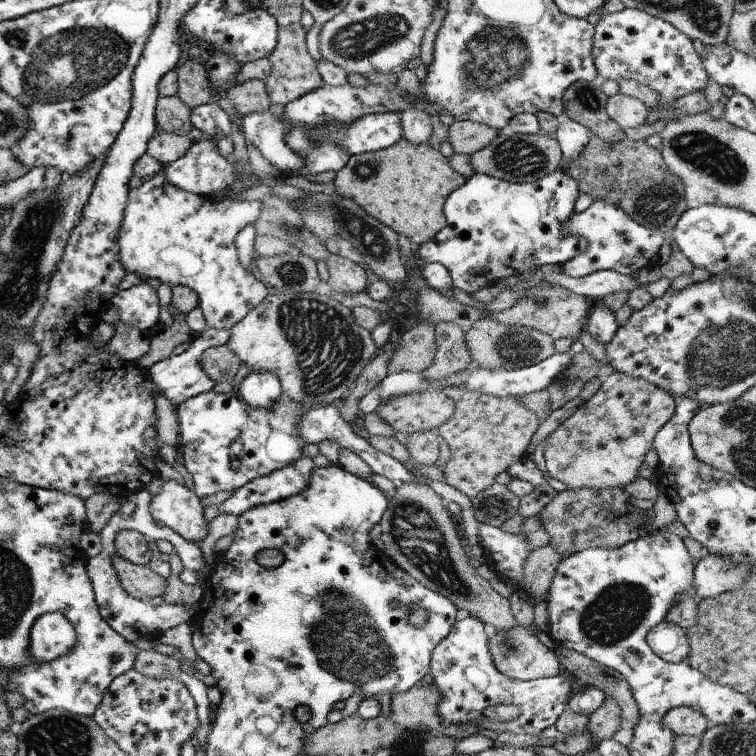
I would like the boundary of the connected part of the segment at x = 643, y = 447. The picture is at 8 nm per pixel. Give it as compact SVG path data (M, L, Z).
M613 372L589 400L548 434L542 453L546 474L569 489L623 488L641 473L643 456L657 431L673 416L676 401L645 380Z

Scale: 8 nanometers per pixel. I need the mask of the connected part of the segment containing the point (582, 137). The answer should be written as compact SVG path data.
M561 118L555 130L555 140L561 150L561 162L558 170L563 170L563 166L569 166L569 162L579 156L579 152L584 150L585 144L589 142L590 130L581 126L571 119Z

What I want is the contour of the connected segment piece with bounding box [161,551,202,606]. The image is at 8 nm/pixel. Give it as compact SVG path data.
M174 551L168 554L167 563L169 563L171 572L169 572L167 580L165 580L166 586L163 588L163 593L161 594L164 603L177 606L179 604L194 605L202 595L201 588L198 584L195 587L187 586L187 584L183 584L179 580L178 575L184 568Z

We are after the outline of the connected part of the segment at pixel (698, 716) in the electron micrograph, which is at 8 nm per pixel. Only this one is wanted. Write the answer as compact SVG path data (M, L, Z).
M679 706L671 708L663 718L661 726L671 730L675 736L687 735L700 737L709 724L699 710L689 708L689 706Z

